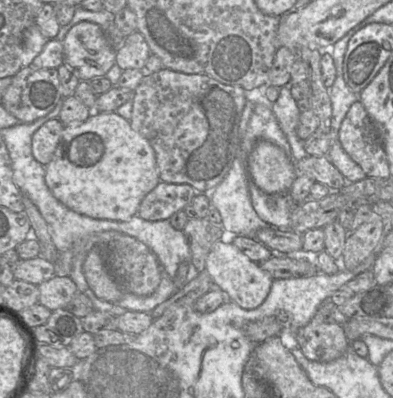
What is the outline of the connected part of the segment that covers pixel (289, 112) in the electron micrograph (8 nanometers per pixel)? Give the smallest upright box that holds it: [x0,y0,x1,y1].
[272,85,308,162]

